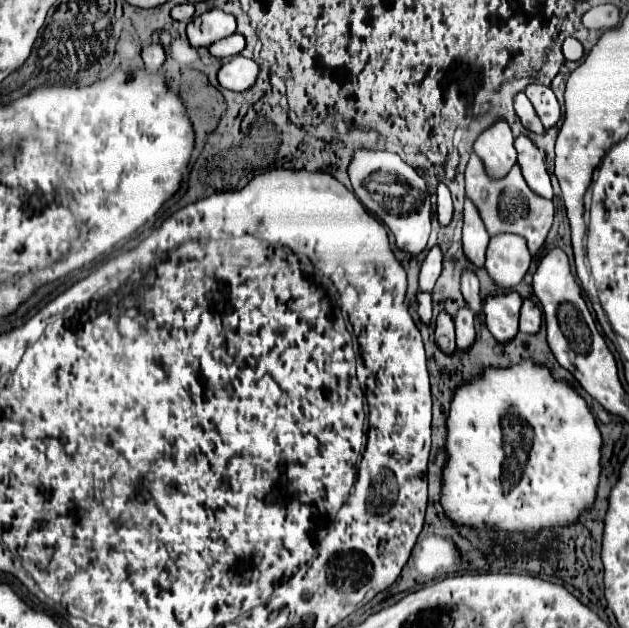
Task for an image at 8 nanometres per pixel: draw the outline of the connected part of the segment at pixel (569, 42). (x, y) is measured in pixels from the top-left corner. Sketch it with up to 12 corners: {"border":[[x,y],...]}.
{"border":[[575,37],[563,41],[563,57],[579,61],[583,47]]}

